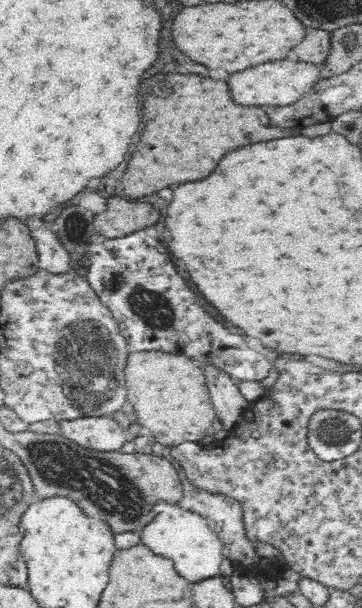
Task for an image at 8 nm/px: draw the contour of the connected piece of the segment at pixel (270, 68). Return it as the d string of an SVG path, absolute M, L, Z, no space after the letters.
M276 59L268 63L260 63L248 67L244 71L232 73L228 79L232 97L242 105L272 105L287 106L298 101L307 91L314 87L321 77L322 66L304 61L290 61L290 59Z

